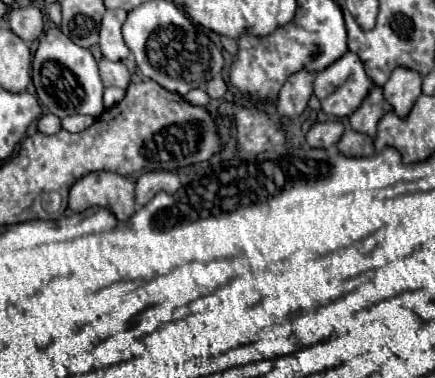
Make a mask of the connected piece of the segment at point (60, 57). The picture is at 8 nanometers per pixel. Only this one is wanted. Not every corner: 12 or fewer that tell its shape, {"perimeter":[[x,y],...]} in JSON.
{"perimeter":[[52,27],[40,37],[32,83],[56,115],[104,111],[90,49]]}

